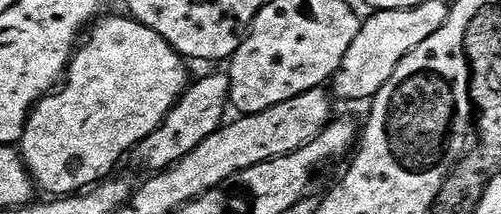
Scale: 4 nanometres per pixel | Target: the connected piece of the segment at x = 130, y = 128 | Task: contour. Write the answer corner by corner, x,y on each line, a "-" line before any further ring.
130,16
107,17
100,17
90,27
86,35
87,43
85,38
72,54
62,83
63,91
61,86
58,92
40,98
23,129
23,162
36,187
40,191
48,190
51,196
75,196
102,183
126,154
128,157
141,140
163,125
168,112
182,98
183,91
189,85
187,70
183,67
186,66
184,59
163,39
162,34
153,32
153,28

